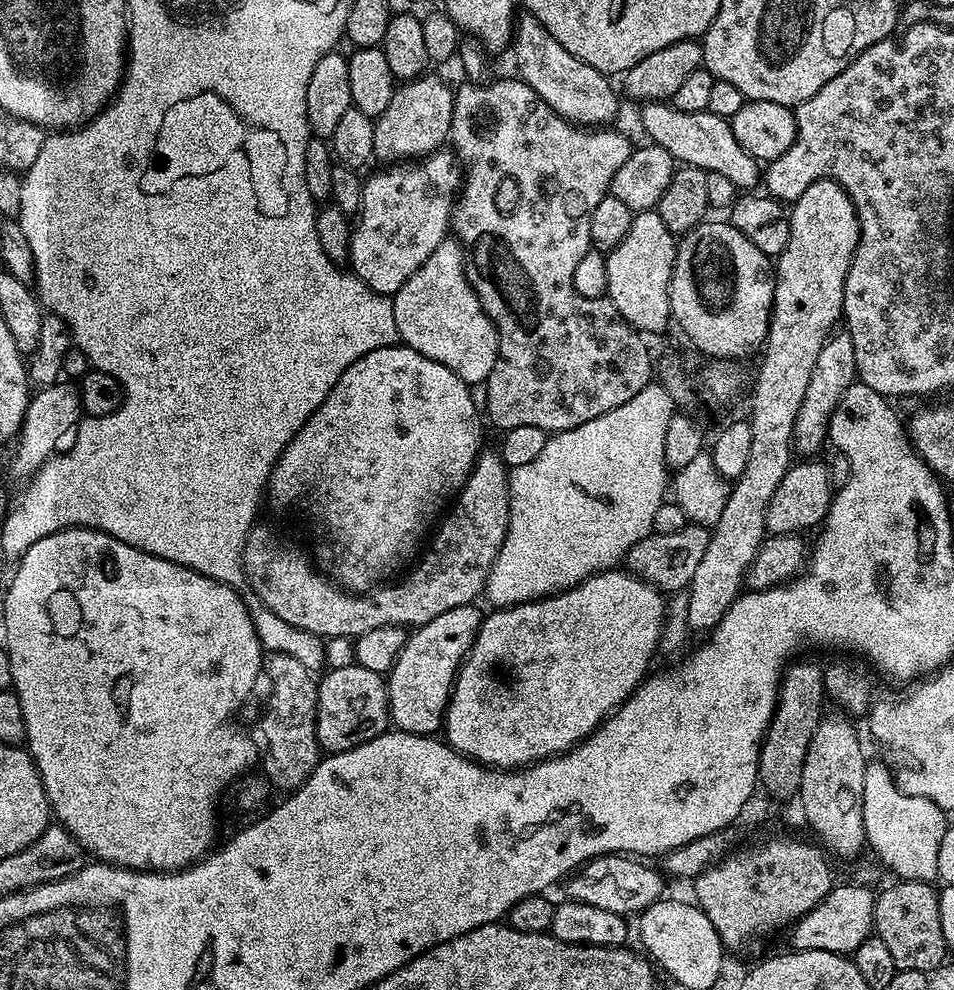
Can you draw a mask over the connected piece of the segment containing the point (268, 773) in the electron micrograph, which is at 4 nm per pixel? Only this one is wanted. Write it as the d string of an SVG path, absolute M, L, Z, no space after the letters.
M277 652L267 653L262 672L265 677L272 676L272 693L268 696L264 717L260 720L260 732L264 735L262 772L271 785L295 790L306 782L306 778L310 778L322 759L322 749L316 733L318 680L306 666L302 666L302 662L298 662L298 658Z

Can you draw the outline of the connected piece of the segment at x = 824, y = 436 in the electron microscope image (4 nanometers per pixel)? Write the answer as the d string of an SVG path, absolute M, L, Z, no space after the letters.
M847 330L833 331L826 343L822 346L822 351L818 354L818 359L814 361L814 370L810 374L810 386L806 386L806 398L802 398L802 406L798 406L798 418L794 422L794 434L792 435L792 447L801 457L812 458L817 455L823 444L828 440L828 423L836 409L836 403L846 394L846 390L857 379L856 363L854 362L854 341L850 339Z

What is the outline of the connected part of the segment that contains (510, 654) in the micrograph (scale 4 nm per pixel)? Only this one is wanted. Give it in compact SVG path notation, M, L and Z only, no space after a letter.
M605 570L581 584L567 588L565 592L559 592L556 596L544 596L541 600L515 604L513 608L492 610L489 616L487 613L481 619L476 640L456 674L452 697L448 700L448 711L444 713L443 739L454 751L462 753L469 760L477 760L479 764L486 764L490 768L505 770L523 768L536 763L537 760L549 760L552 756L559 756L561 752L570 751L571 748L581 744L595 728L599 728L600 723L616 711L621 702L627 700L628 695L644 681L645 676L649 675L653 667L652 655L657 655L662 639L665 615L666 600L660 589L654 584L640 580L627 570Z

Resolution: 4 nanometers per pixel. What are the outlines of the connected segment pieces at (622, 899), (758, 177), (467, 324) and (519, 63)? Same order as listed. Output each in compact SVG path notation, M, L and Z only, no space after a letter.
M628 854L596 856L563 881L563 895L588 906L598 906L600 910L610 910L625 918L631 917L631 912L639 914L646 906L665 895L665 873L659 867L651 868L648 864L651 863Z
M648 102L643 105L640 120L644 123L644 132L649 141L670 154L681 165L692 164L703 172L722 174L734 182L738 190L752 190L762 180L762 168L749 152L738 144L734 138L732 125L725 117L710 111L683 112L673 108L668 102Z
M459 240L442 241L438 250L406 278L391 301L400 340L407 347L446 366L446 370L458 374L468 385L487 381L498 358L498 334L470 286L466 253Z
M524 14L515 21L514 35L510 45L511 52L513 58L516 59L516 68L520 71L517 72L519 79L524 80L526 86L530 86L530 90L534 90L534 94L538 94L538 98L542 98L542 102L550 106L550 110L554 110L572 124L581 126L608 126L613 123L612 119L620 108L621 97L618 92L618 97L616 97L616 92L608 81L611 79L605 73L594 70L594 66L586 66L586 62L574 58L574 54L570 54L570 50L560 45L554 39L554 34L550 34L550 30L546 30L546 26L538 22L538 18Z

